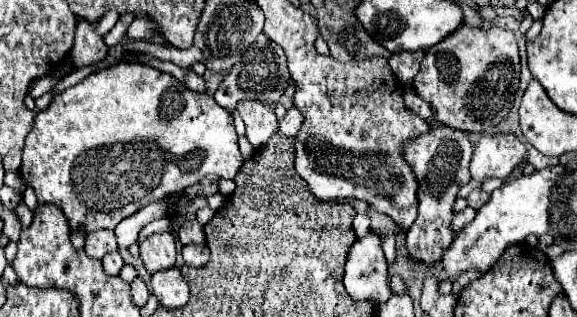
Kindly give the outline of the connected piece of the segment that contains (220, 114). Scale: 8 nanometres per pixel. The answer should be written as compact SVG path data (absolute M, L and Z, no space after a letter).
M121 62L117 66L105 66L95 70L93 74L89 74L85 80L81 80L79 84L63 90L61 94L55 94L51 104L37 112L33 128L29 130L27 138L25 138L25 148L23 148L23 164L21 164L21 178L25 180L27 186L31 186L35 190L35 196L39 202L51 202L57 204L67 220L71 228L77 226L85 226L87 232L91 230L99 230L99 228L109 228L113 230L123 218L135 214L137 210L141 210L143 206L175 192L175 190L183 190L187 186L193 186L195 182L199 182L205 176L217 176L217 178L227 178L227 180L235 180L235 174L241 170L243 158L239 152L239 144L237 144L237 132L235 132L235 124L233 124L233 114L225 108L221 108L211 96L201 94L201 92L191 92L187 90L181 82L177 82L171 74L155 70L151 66L145 66L141 62Z

